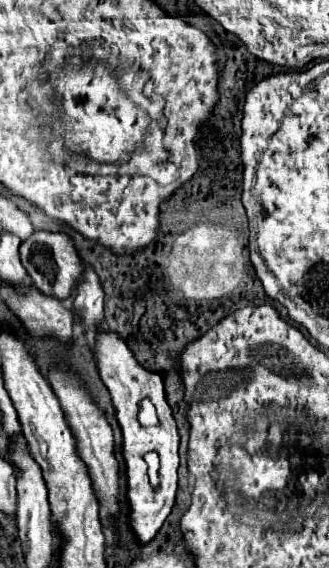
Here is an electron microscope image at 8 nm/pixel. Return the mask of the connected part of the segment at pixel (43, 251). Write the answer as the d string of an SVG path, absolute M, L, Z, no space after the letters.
M34 231L20 245L20 261L22 261L24 269L28 271L28 275L32 279L32 285L36 285L36 289L40 289L44 295L56 297L60 301L74 295L78 273L82 269L82 261L76 253L76 247L74 247L72 239L66 233Z

